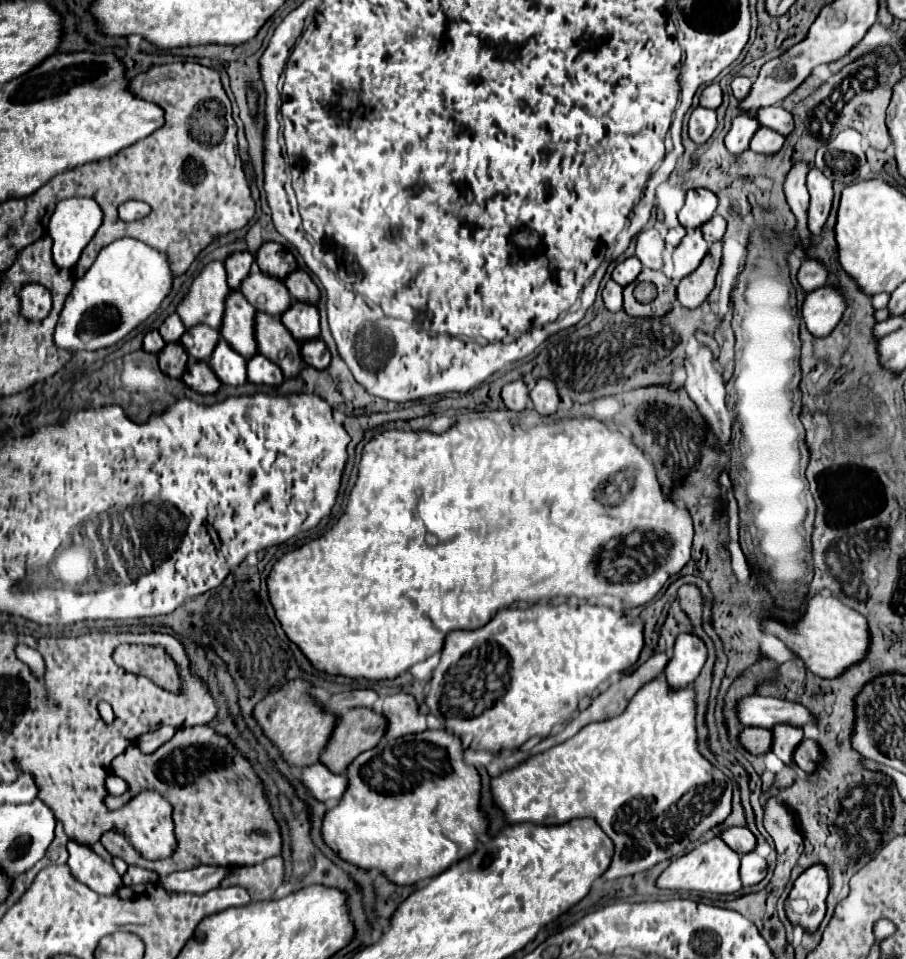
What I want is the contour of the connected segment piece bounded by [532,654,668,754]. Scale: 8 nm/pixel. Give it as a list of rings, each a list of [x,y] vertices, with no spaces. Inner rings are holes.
[[[654,654],[654,656],[650,656],[644,664],[640,664],[638,668],[634,668],[630,674],[624,674],[618,682],[614,682],[614,684],[610,684],[608,686],[608,690],[604,690],[604,692],[600,692],[592,702],[590,702],[590,706],[586,708],[586,710],[582,710],[560,734],[556,734],[556,736],[550,736],[550,738],[546,738],[546,740],[542,740],[532,752],[536,754],[536,752],[544,752],[544,750],[548,750],[548,748],[552,748],[552,746],[556,746],[556,744],[562,744],[564,740],[568,740],[568,738],[572,738],[578,730],[582,730],[586,724],[590,724],[590,722],[598,722],[598,720],[608,720],[608,718],[614,718],[614,716],[620,716],[624,710],[626,710],[626,706],[628,706],[628,702],[632,700],[632,696],[646,684],[646,682],[650,682],[650,680],[654,680],[664,668],[666,668],[666,664],[668,664],[668,656],[666,654]]]

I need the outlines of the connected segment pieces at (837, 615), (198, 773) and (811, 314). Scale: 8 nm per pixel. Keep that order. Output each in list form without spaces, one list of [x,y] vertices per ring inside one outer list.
[[[814,594],[804,608],[804,614],[794,622],[794,626],[786,626],[778,618],[764,618],[762,620],[764,632],[780,638],[790,652],[804,662],[804,666],[820,678],[836,678],[848,666],[856,664],[866,656],[868,648],[868,624],[862,614],[848,608],[842,600],[834,596]]]
[[[194,726],[194,728],[180,728],[174,738],[166,744],[162,744],[156,752],[152,754],[144,754],[140,752],[138,746],[130,746],[126,748],[126,752],[122,752],[122,756],[116,756],[114,764],[110,764],[110,770],[120,776],[122,780],[126,780],[128,790],[120,796],[106,796],[106,804],[108,808],[120,808],[124,806],[130,798],[134,798],[134,794],[140,792],[140,788],[152,788],[158,790],[172,806],[174,806],[174,832],[178,836],[178,852],[166,860],[158,860],[158,862],[150,862],[144,860],[134,848],[132,844],[118,832],[106,832],[100,842],[102,846],[112,854],[122,858],[126,864],[132,866],[140,866],[146,870],[156,872],[158,876],[166,876],[172,874],[176,870],[188,870],[188,868],[196,868],[202,864],[212,864],[212,866],[254,866],[260,864],[262,860],[268,860],[272,856],[280,854],[280,832],[278,832],[278,824],[270,812],[270,804],[264,796],[262,784],[258,780],[258,776],[254,774],[252,766],[248,760],[244,760],[234,746],[230,744],[228,738],[218,736],[212,728],[208,726]]]
[[[822,286],[810,292],[802,304],[802,320],[812,336],[828,336],[842,320],[846,302],[836,286]]]

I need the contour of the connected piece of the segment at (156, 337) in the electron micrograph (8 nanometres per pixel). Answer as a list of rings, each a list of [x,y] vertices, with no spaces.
[[[152,330],[144,336],[144,350],[146,352],[160,352],[166,346],[166,342],[162,340],[162,336],[158,334],[158,330]]]

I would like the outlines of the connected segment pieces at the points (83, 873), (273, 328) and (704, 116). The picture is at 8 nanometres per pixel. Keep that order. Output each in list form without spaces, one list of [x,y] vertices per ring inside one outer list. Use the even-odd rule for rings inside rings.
[[[74,840],[68,842],[68,866],[72,876],[92,888],[98,894],[114,894],[118,888],[122,888],[122,878],[116,872],[116,868],[108,862],[104,862],[90,846],[78,844]]]
[[[256,312],[254,324],[256,324],[254,338],[258,344],[258,352],[264,354],[274,364],[278,364],[286,378],[296,376],[302,364],[300,346],[290,336],[290,332],[286,332],[286,326],[280,322],[280,318]]]
[[[694,108],[688,120],[688,134],[696,144],[704,144],[716,130],[716,112],[710,108]]]

